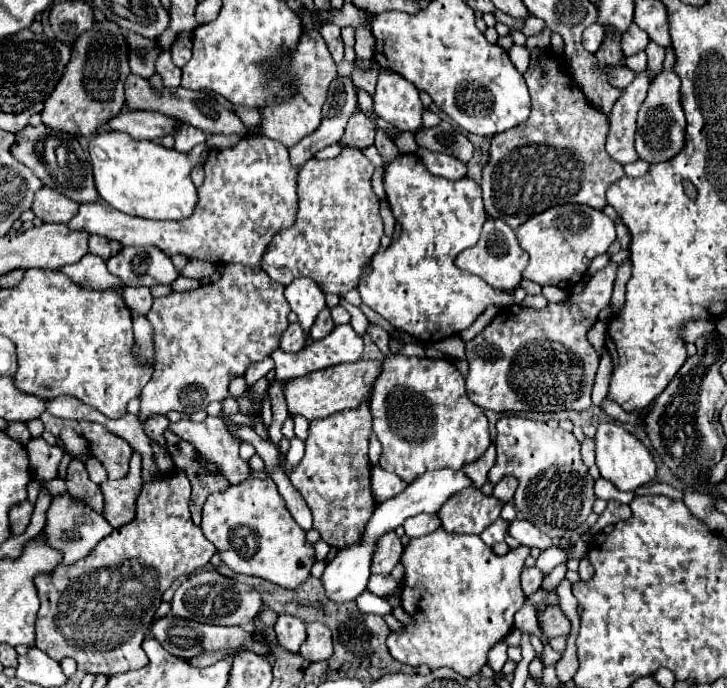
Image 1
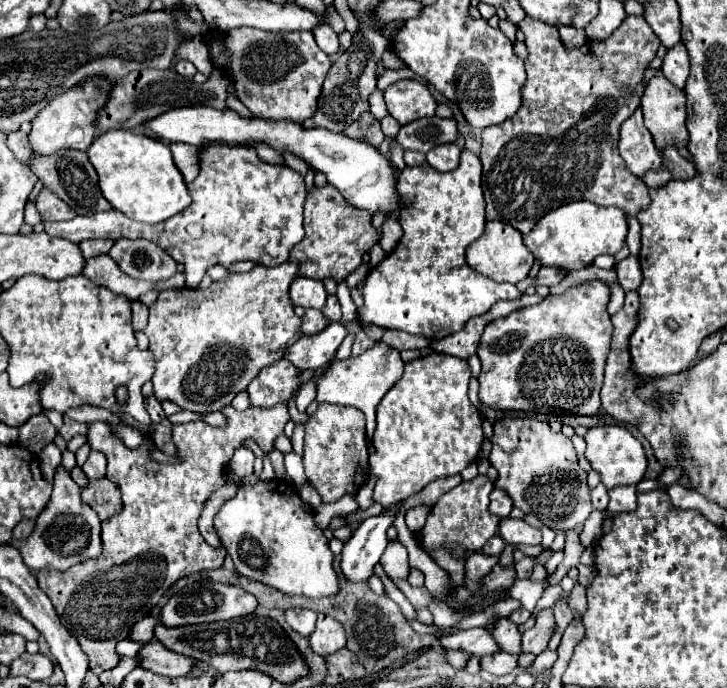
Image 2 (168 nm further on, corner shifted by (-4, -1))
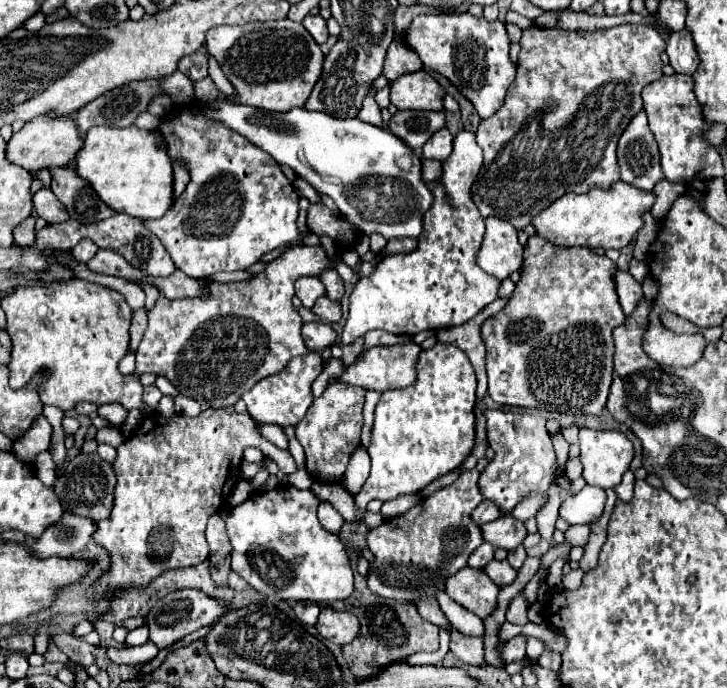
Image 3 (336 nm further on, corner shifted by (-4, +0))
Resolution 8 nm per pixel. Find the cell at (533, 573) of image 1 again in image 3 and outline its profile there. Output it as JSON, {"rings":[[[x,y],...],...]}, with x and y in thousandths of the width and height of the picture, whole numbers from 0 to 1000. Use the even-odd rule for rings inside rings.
{"rings":[[[714,792],[714,795],[706,798],[706,801],[700,801],[700,807],[697,807],[697,815],[700,815],[703,824],[708,824],[708,827],[717,827],[717,821],[719,821],[722,813],[725,813],[725,804],[722,804],[722,795],[719,795],[719,792]]]}

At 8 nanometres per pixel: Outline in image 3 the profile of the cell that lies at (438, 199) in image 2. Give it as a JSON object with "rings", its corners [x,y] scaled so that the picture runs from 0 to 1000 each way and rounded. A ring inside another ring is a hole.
{"rings":[[[634,190],[623,202],[623,222],[609,234],[607,260],[590,269],[593,278],[598,278],[598,295],[582,315],[582,339],[574,347],[574,362],[560,371],[527,374],[513,397],[497,403],[488,414],[480,461],[469,484],[472,501],[483,501],[510,478],[527,478],[543,487],[574,487],[579,481],[629,475],[684,435],[689,408],[662,394],[653,382],[667,321],[648,289],[648,269],[659,254],[662,237],[664,219],[653,208],[653,196]]]}

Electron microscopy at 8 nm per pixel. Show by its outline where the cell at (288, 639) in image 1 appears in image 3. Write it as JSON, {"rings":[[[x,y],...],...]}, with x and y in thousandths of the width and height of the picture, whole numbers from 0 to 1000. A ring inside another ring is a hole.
{"rings":[[[414,874],[414,876],[406,876],[406,879],[403,879],[403,888],[406,888],[406,894],[409,894],[409,900],[411,900],[414,906],[420,906],[420,908],[433,908],[442,882],[439,882],[436,876],[420,876],[420,874]]]}

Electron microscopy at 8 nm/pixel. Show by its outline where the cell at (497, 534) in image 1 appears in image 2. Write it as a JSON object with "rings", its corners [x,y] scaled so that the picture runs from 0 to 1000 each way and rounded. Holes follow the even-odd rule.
{"rings":[[[678,779],[673,788],[670,788],[670,797],[664,797],[664,805],[667,808],[686,808],[695,797],[695,788],[686,782],[686,779]]]}

